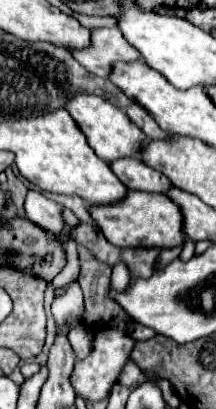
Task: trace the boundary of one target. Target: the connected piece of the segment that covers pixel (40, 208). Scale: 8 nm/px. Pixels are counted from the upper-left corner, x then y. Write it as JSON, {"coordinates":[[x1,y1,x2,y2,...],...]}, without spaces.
{"coordinates":[[28,191,26,201,24,201,24,211,32,223,48,229,50,233,60,233,64,227,60,205,44,197,40,191]]}

